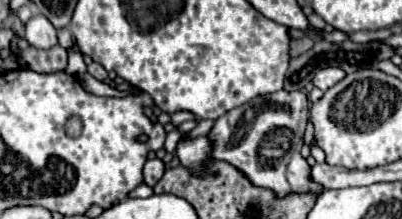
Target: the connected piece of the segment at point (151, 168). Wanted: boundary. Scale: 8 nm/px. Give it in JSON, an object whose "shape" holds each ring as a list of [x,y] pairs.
{"shape":[[[151,158],[151,160],[147,160],[147,162],[145,162],[145,168],[143,168],[145,184],[153,188],[153,186],[157,184],[157,180],[161,180],[163,172],[165,172],[165,166],[163,166],[163,162],[161,162],[159,158]]]}

